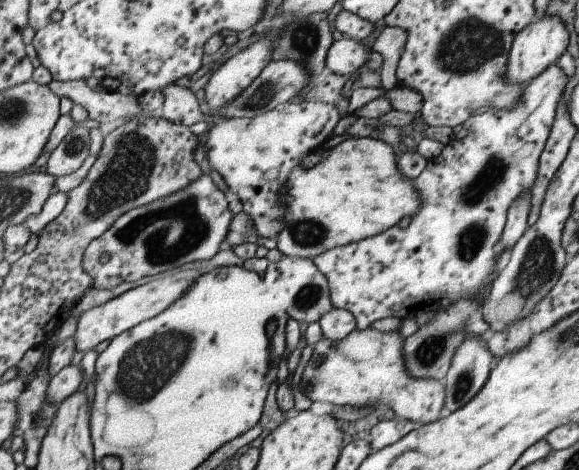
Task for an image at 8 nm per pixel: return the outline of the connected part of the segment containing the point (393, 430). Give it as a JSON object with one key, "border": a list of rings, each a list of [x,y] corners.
{"border":[[[396,417],[392,420],[383,420],[375,424],[367,437],[368,446],[371,452],[379,451],[385,446],[390,446],[408,434],[411,430],[417,429],[418,423],[402,420]]]}

